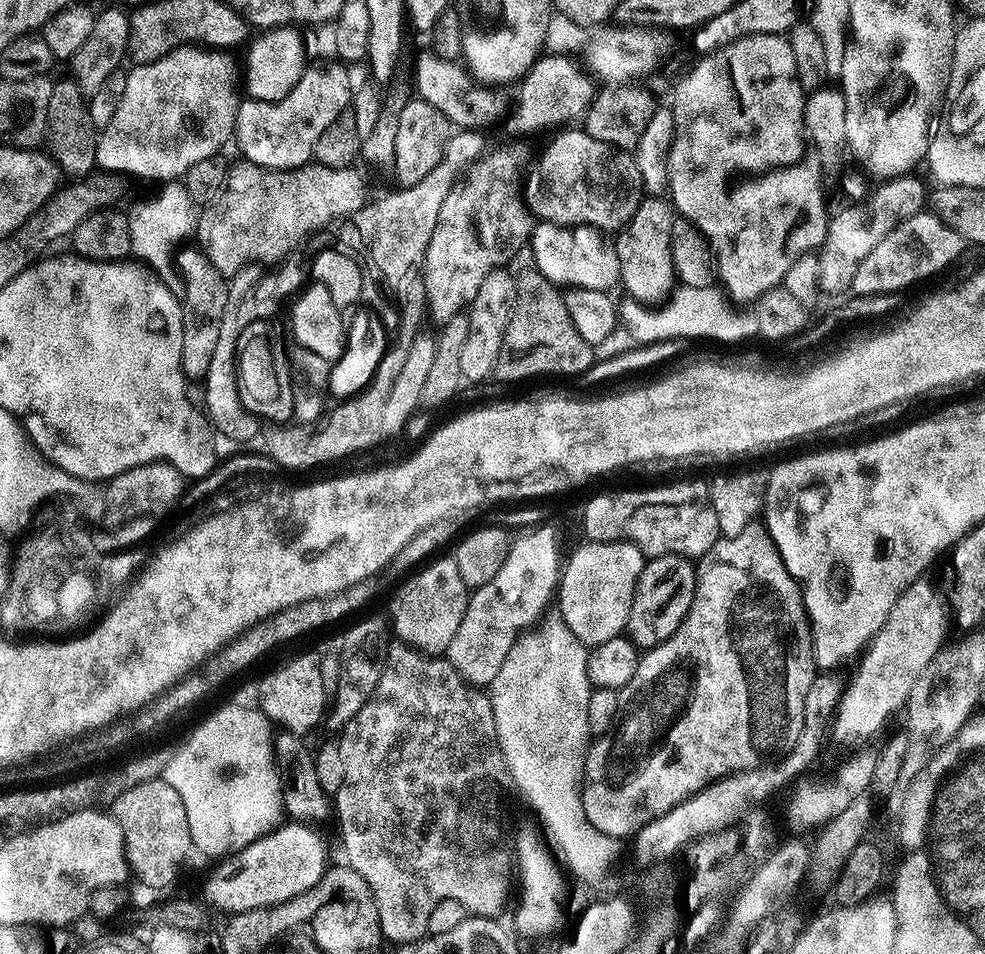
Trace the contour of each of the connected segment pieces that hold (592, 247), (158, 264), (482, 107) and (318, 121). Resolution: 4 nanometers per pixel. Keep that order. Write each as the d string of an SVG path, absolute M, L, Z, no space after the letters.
M537 223L530 237L535 271L552 286L565 284L563 287L568 290L585 288L608 292L611 284L617 283L618 269L615 251L609 241L607 244L603 239L607 240L594 228L562 228L559 224Z
M165 183L160 189L162 190L157 196L152 196L149 200L136 205L132 212L127 213L127 217L130 222L131 255L155 272L161 280L168 282L171 281L171 276L173 279L176 272L173 262L176 240L184 240L195 233L198 208L188 191L184 189L183 183Z
M424 50L416 60L414 78L412 82L419 99L424 100L428 105L455 129L465 131L479 131L492 125L505 117L512 105L511 95L503 89L490 86L479 86L472 79L465 67L457 61L440 59L430 50Z
M331 62L332 64L312 64L309 63L307 67L305 67L304 72L298 78L298 82L294 85L293 88L288 91L286 94L286 98L282 98L281 100L276 100L274 103L266 102L265 100L254 100L251 98L244 98L239 101L239 108L237 110L236 116L236 128L234 135L234 144L237 144L240 147L240 156L243 159L249 160L252 164L257 164L258 166L262 166L263 168L300 168L303 164L309 163L313 159L314 153L316 151L316 143L318 142L318 138L322 134L322 130L326 130L326 126L330 126L330 122L334 122L338 119L339 116L345 115L349 111L352 97L354 95L354 84L351 84L348 81L348 72L349 69L345 67L343 63L340 62Z

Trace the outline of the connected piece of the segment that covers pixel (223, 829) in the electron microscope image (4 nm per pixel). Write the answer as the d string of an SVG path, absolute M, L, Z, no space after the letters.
M228 704L206 717L188 741L167 757L162 778L178 790L178 798L186 806L186 822L190 822L192 847L197 853L227 857L281 823L285 789L276 773L273 739L273 725L259 707Z

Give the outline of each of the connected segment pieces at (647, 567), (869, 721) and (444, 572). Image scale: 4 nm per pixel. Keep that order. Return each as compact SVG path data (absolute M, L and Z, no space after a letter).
M662 555L645 563L635 584L626 626L626 634L637 649L654 648L676 632L689 612L695 589L695 563L689 557Z
M928 578L916 580L894 602L894 606L888 612L886 622L882 630L869 642L859 657L855 665L856 673L852 676L852 681L843 685L843 692L836 703L836 710L831 718L830 723L830 740L836 744L841 744L847 750L860 750L868 744L884 727L888 724L888 719L892 715L899 713L903 709L905 702L910 698L910 689L913 688L914 682L918 682L918 674L930 666L930 662L936 653L941 651L944 640L944 634L950 624L950 608L946 603L945 593L939 592L934 585L928 581Z
M455 559L435 560L425 563L417 576L405 582L392 604L392 624L390 620L391 631L392 628L396 631L395 639L426 656L447 653L450 642L454 642L454 634L458 634L458 626L462 626L470 595L462 582L462 574L458 574Z

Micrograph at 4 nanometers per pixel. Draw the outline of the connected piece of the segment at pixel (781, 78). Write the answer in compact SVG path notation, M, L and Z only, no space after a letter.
M749 38L735 40L724 48L717 48L699 57L700 61L681 78L672 92L670 107L674 118L672 145L668 150L668 190L671 207L677 217L683 218L704 238L711 255L714 257L714 272L720 275L719 287L726 293L729 301L737 300L741 306L747 306L766 294L771 288L783 285L784 275L792 264L797 263L807 252L815 253L823 246L827 237L830 211L824 205L824 192L820 189L819 163L807 164L804 161L806 137L804 134L804 98L805 89L800 87L796 78L792 47L784 38Z

